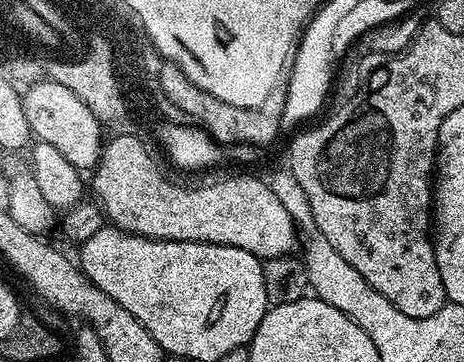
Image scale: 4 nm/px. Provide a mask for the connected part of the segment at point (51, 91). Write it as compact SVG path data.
M44 80L25 90L23 101L29 129L34 139L59 148L59 152L67 156L70 164L82 172L96 167L103 149L103 137L101 138L103 126L79 96L62 84Z

